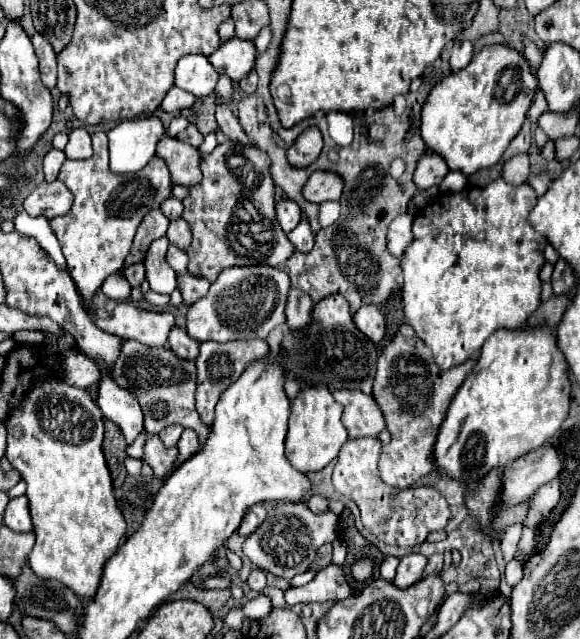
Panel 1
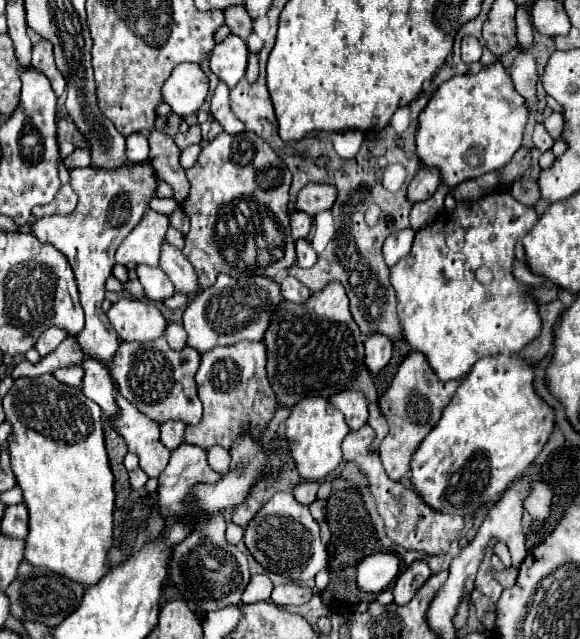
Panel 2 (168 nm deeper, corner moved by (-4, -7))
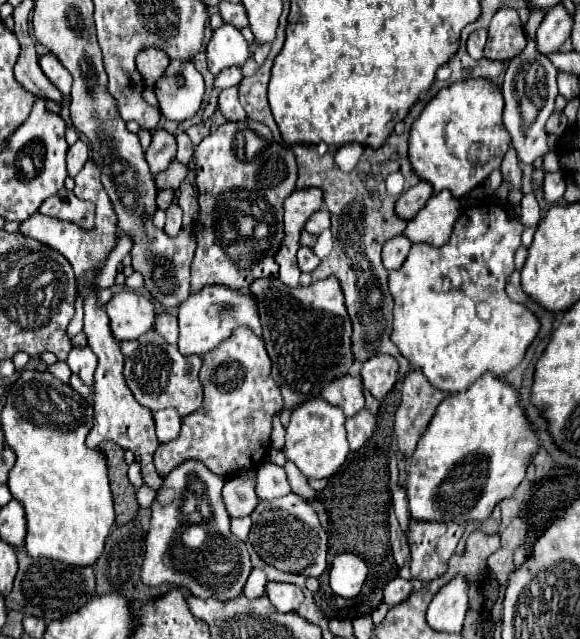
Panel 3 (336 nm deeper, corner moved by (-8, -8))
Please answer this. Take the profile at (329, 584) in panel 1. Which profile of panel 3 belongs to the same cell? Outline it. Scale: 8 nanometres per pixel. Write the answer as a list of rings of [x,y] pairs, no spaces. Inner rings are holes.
[[[267,584],[267,596],[279,612],[295,612],[303,602],[303,590],[295,584]]]

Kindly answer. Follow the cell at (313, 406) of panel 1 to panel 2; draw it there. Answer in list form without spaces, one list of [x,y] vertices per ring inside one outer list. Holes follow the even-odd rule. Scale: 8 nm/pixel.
[[[309,397],[291,407],[291,413],[285,421],[285,439],[289,443],[291,457],[299,475],[309,481],[319,481],[327,477],[343,459],[341,443],[347,433],[349,425],[345,423],[341,411],[337,411],[337,407],[333,407],[327,399]]]

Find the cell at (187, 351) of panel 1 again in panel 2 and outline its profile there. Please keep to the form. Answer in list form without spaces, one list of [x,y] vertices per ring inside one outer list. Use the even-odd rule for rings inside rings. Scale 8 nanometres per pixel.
[[[169,323],[167,329],[165,329],[165,339],[167,339],[171,349],[181,351],[185,347],[185,331],[183,331],[183,327],[177,325],[177,323]]]

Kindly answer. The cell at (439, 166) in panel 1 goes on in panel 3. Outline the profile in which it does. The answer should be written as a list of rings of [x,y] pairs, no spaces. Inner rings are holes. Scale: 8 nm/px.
[[[421,180],[417,186],[409,188],[405,194],[399,196],[395,208],[397,208],[397,214],[405,220],[411,220],[425,204],[427,200],[433,196],[433,186],[427,184],[425,180]]]

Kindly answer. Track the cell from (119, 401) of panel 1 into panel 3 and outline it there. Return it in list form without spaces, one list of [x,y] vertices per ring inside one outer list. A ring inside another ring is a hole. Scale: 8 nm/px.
[[[71,348],[67,358],[69,368],[91,388],[93,394],[93,376],[97,368],[97,356],[91,352],[91,348]]]

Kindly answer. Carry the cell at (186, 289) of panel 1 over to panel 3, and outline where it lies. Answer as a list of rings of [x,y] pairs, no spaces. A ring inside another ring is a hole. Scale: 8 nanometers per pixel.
[[[173,202],[171,208],[167,210],[167,222],[165,222],[165,228],[163,230],[171,238],[179,236],[179,232],[181,232],[181,208],[179,208],[179,204]]]

